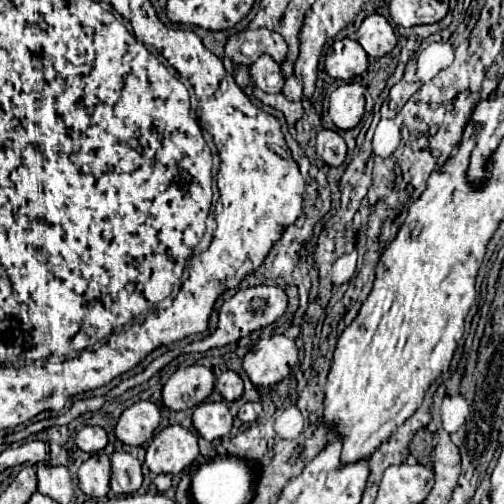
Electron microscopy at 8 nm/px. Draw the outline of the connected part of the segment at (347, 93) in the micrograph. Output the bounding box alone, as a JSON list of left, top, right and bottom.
[329,83,365,129]

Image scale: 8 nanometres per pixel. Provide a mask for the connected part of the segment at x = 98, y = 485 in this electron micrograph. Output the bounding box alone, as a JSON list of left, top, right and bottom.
[79,453,111,497]

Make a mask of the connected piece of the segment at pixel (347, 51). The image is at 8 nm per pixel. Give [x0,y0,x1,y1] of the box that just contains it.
[325,39,369,81]

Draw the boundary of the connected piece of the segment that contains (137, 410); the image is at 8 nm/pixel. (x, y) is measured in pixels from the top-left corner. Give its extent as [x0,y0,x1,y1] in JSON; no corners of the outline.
[115,401,159,445]

